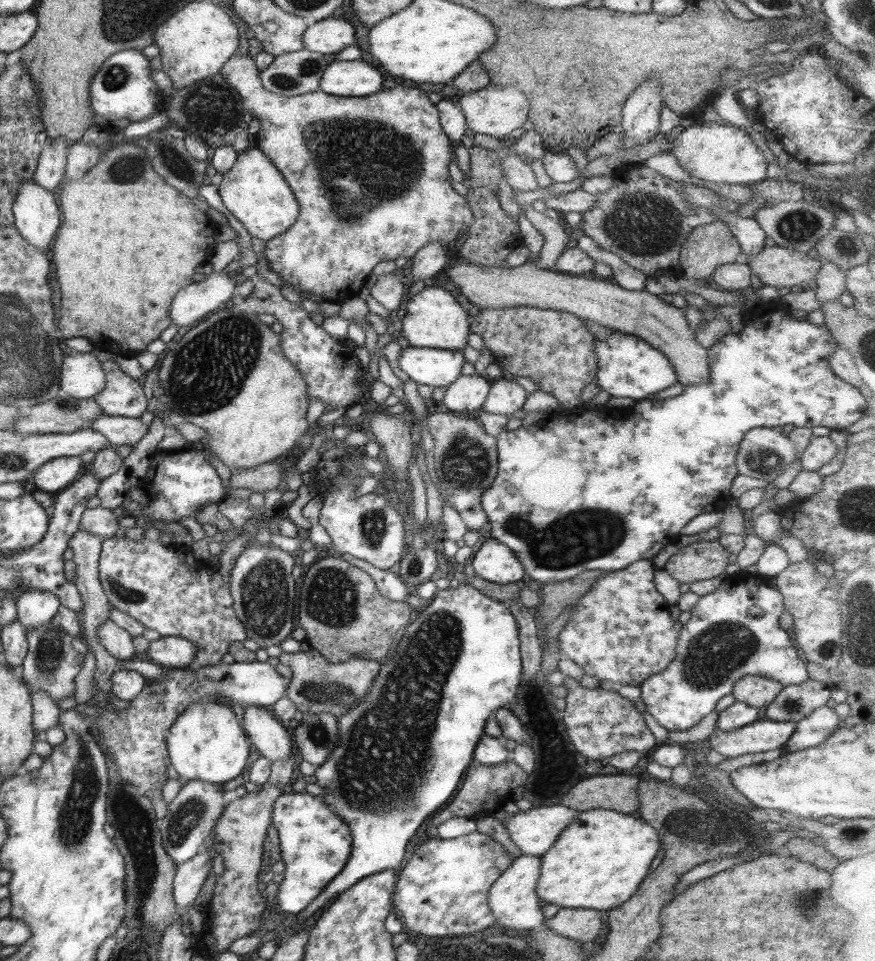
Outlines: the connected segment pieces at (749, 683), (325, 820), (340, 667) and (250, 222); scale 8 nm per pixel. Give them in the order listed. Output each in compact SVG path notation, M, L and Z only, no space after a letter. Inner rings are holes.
M747 675L736 680L732 695L735 701L763 710L783 688L776 680Z
M293 790L275 799L272 825L278 832L280 859L284 864L284 878L273 904L284 913L296 916L345 866L352 847L350 830L326 807L321 797Z
M308 648L305 652L281 653L278 662L286 664L291 670L291 680L286 689L287 697L303 714L327 713L337 718L339 714L349 710L349 702L353 704L369 692L373 678L379 672L379 664L373 660L353 657L339 664L330 663L315 649Z
M256 146L237 154L233 166L222 174L217 192L223 206L238 220L247 234L266 243L285 232L298 215L298 205L281 173Z

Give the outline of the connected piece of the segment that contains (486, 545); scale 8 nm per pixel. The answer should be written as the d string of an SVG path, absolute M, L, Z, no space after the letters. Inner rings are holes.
M487 539L468 562L474 574L490 583L509 584L525 578L523 567L514 552L494 539Z

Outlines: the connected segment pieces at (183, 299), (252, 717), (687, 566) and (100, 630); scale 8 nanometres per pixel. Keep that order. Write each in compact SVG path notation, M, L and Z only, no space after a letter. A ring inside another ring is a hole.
M211 272L201 281L181 288L168 310L170 324L183 328L193 326L205 314L214 312L224 301L236 297L238 283L244 278L235 273Z
M254 704L243 705L242 729L245 731L246 738L251 744L251 749L259 755L264 756L270 762L274 760L285 760L289 753L295 753L294 746L289 739L289 728L277 720L266 707Z
M698 541L671 555L663 569L679 583L723 577L729 554L716 541Z
M104 620L97 626L94 637L107 654L118 661L130 659L135 653L130 634L119 628L112 620Z

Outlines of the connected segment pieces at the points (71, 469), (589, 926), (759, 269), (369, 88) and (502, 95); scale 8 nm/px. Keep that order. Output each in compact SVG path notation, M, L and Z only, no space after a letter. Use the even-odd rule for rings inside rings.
M78 456L59 457L47 460L34 472L35 488L41 492L48 492L52 496L62 488L69 486L81 470L82 461Z
M560 908L555 916L543 922L543 927L557 936L564 936L582 944L593 940L599 934L603 913L581 908Z
M776 244L764 246L757 254L741 256L750 273L757 276L764 286L795 286L813 280L822 264L821 259L812 259L805 252L797 252Z
M331 60L321 73L318 89L340 97L369 96L381 89L381 74L365 62Z
M489 84L470 93L457 94L456 103L464 112L469 132L487 134L487 136L499 140L505 134L509 134L511 130L519 128L528 117L528 100L521 91L511 85L498 87L497 85Z

